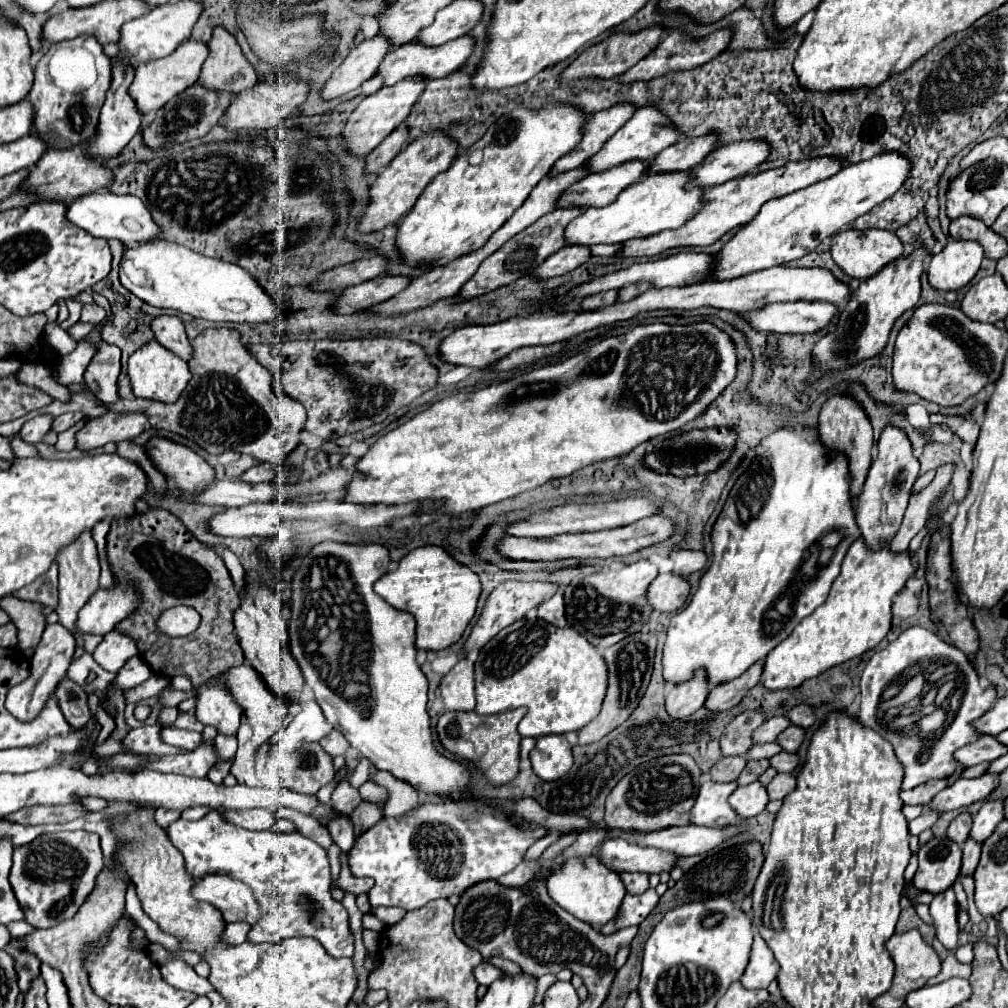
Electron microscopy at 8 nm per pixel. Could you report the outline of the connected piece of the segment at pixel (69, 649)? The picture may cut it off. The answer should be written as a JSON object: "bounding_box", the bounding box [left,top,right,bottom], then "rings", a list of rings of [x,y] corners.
{"bounding_box":[5,623,75,721],"rings":[[[61,623],[47,625],[43,631],[43,637],[41,637],[41,643],[35,647],[35,655],[31,657],[31,677],[27,681],[23,681],[21,685],[15,685],[7,693],[7,703],[5,703],[7,711],[13,717],[17,717],[19,721],[31,721],[33,717],[37,717],[37,711],[41,711],[45,701],[49,699],[49,695],[53,695],[57,681],[61,681],[61,677],[67,675],[67,667],[73,659],[73,653],[75,653],[73,631],[63,627]]]}

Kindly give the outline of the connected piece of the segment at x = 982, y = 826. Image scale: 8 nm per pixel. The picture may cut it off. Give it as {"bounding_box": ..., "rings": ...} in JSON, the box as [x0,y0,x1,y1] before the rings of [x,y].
{"bounding_box":[969,801,1003,843],"rings":[[[987,801],[983,803],[983,807],[979,809],[979,813],[973,817],[973,827],[969,837],[973,841],[983,843],[993,831],[995,827],[1003,821],[1003,801]]]}

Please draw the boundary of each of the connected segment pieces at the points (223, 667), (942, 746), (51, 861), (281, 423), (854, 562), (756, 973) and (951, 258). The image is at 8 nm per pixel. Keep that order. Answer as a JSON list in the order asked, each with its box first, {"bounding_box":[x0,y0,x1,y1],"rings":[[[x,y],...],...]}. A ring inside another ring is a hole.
[{"bounding_box":[107,509,245,689],"rings":[[[149,509],[129,519],[113,521],[107,535],[109,565],[117,581],[135,581],[145,603],[133,617],[121,621],[115,629],[137,643],[137,651],[155,675],[185,675],[195,689],[245,661],[239,639],[233,631],[233,611],[239,605],[239,593],[223,559],[207,545],[197,541],[179,517],[165,509]],[[189,605],[201,615],[201,625],[189,637],[173,639],[157,633],[155,619],[169,607]]]},{"bounding_box":[859,627,997,789],"rings":[[[911,627],[907,631],[903,631],[895,641],[891,641],[883,651],[877,651],[871,661],[867,663],[863,675],[861,675],[861,713],[859,713],[859,721],[863,725],[869,725],[871,729],[875,729],[881,737],[885,737],[897,753],[897,759],[905,765],[905,779],[901,789],[913,789],[921,783],[927,783],[931,779],[947,779],[949,775],[955,773],[955,769],[959,767],[959,763],[955,761],[953,753],[959,747],[965,747],[973,741],[979,739],[979,731],[973,727],[973,721],[979,719],[997,699],[997,689],[993,685],[989,687],[981,687],[979,685],[979,673],[975,671],[973,663],[969,661],[969,657],[945,643],[937,633],[923,629],[923,627]],[[905,669],[913,669],[921,671],[927,679],[929,685],[937,683],[943,677],[953,677],[955,681],[955,689],[949,693],[949,699],[953,699],[953,707],[947,709],[947,723],[941,731],[941,735],[931,735],[929,739],[925,739],[923,733],[917,733],[913,729],[903,729],[901,723],[895,721],[883,721],[883,717],[879,715],[879,705],[881,705],[881,695],[885,691],[885,687],[899,679]]]},{"bounding_box":[9,831,103,929],"rings":[[[57,831],[39,835],[35,841],[14,850],[9,881],[17,893],[17,901],[21,901],[21,907],[29,913],[29,923],[37,929],[47,929],[77,913],[93,891],[103,867],[99,835],[87,831]]]},{"bounding_box":[109,327,305,463],"rings":[[[227,327],[205,329],[201,335],[197,335],[191,341],[191,347],[193,347],[193,357],[189,359],[189,369],[193,377],[175,403],[161,403],[161,401],[151,401],[151,399],[133,399],[133,401],[119,399],[117,403],[109,405],[109,409],[121,411],[121,413],[141,411],[149,417],[151,427],[167,429],[187,439],[193,439],[195,443],[199,443],[205,451],[213,455],[219,455],[223,451],[237,451],[237,453],[253,455],[259,461],[281,463],[285,455],[293,451],[301,441],[301,429],[305,425],[305,407],[297,399],[289,397],[287,393],[275,395],[271,371],[265,369],[255,359],[253,353],[249,353],[247,345],[241,341],[239,331],[227,329]]]},{"bounding_box":[765,537,917,687],"rings":[[[859,537],[849,547],[849,553],[841,565],[841,573],[833,581],[825,603],[805,617],[791,631],[791,635],[765,657],[765,687],[797,687],[805,679],[815,677],[833,665],[875,649],[891,629],[893,597],[905,587],[907,579],[913,577],[915,571],[917,563],[913,561],[913,553],[909,549],[893,551],[889,549],[889,543],[883,543],[881,549],[871,549],[865,539]]]},{"bounding_box":[741,933,779,989],"rings":[[[755,933],[751,959],[741,977],[741,983],[747,989],[761,989],[761,987],[767,987],[777,977],[777,971],[779,971],[779,965],[773,957],[773,951],[769,951],[769,945],[765,943],[765,939],[759,933]]]},{"bounding_box":[927,241,981,291],"rings":[[[951,241],[941,253],[931,257],[927,267],[929,283],[939,291],[957,291],[975,277],[981,261],[981,245],[975,241]]]}]

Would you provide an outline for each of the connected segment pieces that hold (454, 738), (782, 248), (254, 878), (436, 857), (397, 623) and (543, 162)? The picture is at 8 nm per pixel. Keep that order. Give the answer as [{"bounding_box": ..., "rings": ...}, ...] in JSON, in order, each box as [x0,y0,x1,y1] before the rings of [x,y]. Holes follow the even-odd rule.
[{"bounding_box":[437,707,525,785],"rings":[[[525,707],[497,713],[497,715],[477,715],[475,711],[469,713],[443,713],[437,721],[437,733],[441,745],[455,753],[455,745],[463,745],[469,741],[477,747],[477,767],[485,775],[485,779],[493,785],[505,785],[515,779],[519,773],[519,741],[521,735],[517,733],[517,723],[525,717]]]},{"bounding_box":[715,151,911,279],"rings":[[[883,151],[883,153],[879,153],[879,155],[875,155],[875,157],[867,159],[867,161],[847,165],[845,169],[841,169],[839,173],[835,173],[829,179],[817,181],[815,185],[809,185],[809,187],[803,187],[803,189],[799,189],[795,193],[789,193],[789,195],[767,201],[761,207],[759,215],[751,223],[747,223],[741,231],[737,231],[735,237],[719,251],[715,277],[717,279],[733,279],[733,277],[755,273],[755,271],[761,271],[761,269],[767,269],[767,267],[773,267],[773,265],[783,265],[783,263],[789,263],[793,259],[799,259],[799,257],[807,255],[825,237],[831,237],[831,235],[839,233],[849,223],[853,223],[859,215],[865,215],[875,205],[879,205],[885,199],[893,197],[903,187],[909,173],[911,173],[909,157],[905,157],[899,151]]]},{"bounding_box":[167,811,353,957],"rings":[[[209,811],[199,821],[179,819],[167,831],[171,843],[183,853],[189,875],[203,877],[223,873],[243,881],[255,893],[263,917],[251,927],[247,941],[277,943],[287,937],[315,937],[331,957],[353,955],[353,935],[345,907],[331,897],[331,873],[327,851],[301,833],[247,831],[237,827],[217,811]]]},{"bounding_box":[349,801,545,911],"rings":[[[439,801],[421,803],[417,811],[403,817],[383,817],[357,837],[349,853],[349,867],[355,877],[375,879],[375,887],[369,891],[371,905],[411,911],[439,897],[461,895],[461,889],[477,881],[509,873],[523,861],[525,851],[545,835],[543,827],[525,827],[487,811],[471,811],[463,805]]]},{"bounding_box":[289,541,469,797],"rings":[[[323,541],[313,545],[305,555],[301,555],[299,559],[299,567],[291,579],[291,619],[289,619],[289,641],[291,641],[291,653],[295,657],[295,661],[301,667],[305,685],[313,691],[315,701],[319,703],[325,719],[333,725],[333,729],[337,729],[349,743],[353,749],[357,749],[361,755],[365,755],[371,763],[375,763],[379,769],[383,771],[391,771],[397,779],[403,779],[411,785],[415,785],[421,793],[425,795],[437,795],[437,797],[459,797],[463,793],[467,793],[469,787],[469,771],[465,765],[451,761],[443,755],[439,755],[433,747],[431,741],[431,729],[429,729],[429,715],[427,715],[427,677],[423,675],[421,667],[415,661],[415,619],[411,613],[407,611],[399,611],[395,607],[391,607],[389,603],[385,603],[381,597],[375,595],[373,591],[373,583],[383,577],[389,571],[389,551],[385,545],[379,543],[361,543],[361,545],[353,545],[353,543],[337,543],[337,541]]]},{"bounding_box":[397,103,591,265],"rings":[[[545,103],[535,109],[519,105],[509,115],[491,123],[477,143],[425,187],[425,193],[421,193],[411,213],[399,221],[397,247],[405,261],[409,265],[445,265],[485,245],[485,241],[523,205],[555,161],[579,145],[589,117],[591,115],[577,105]],[[471,151],[481,151],[481,161],[477,165],[469,163]]]}]

